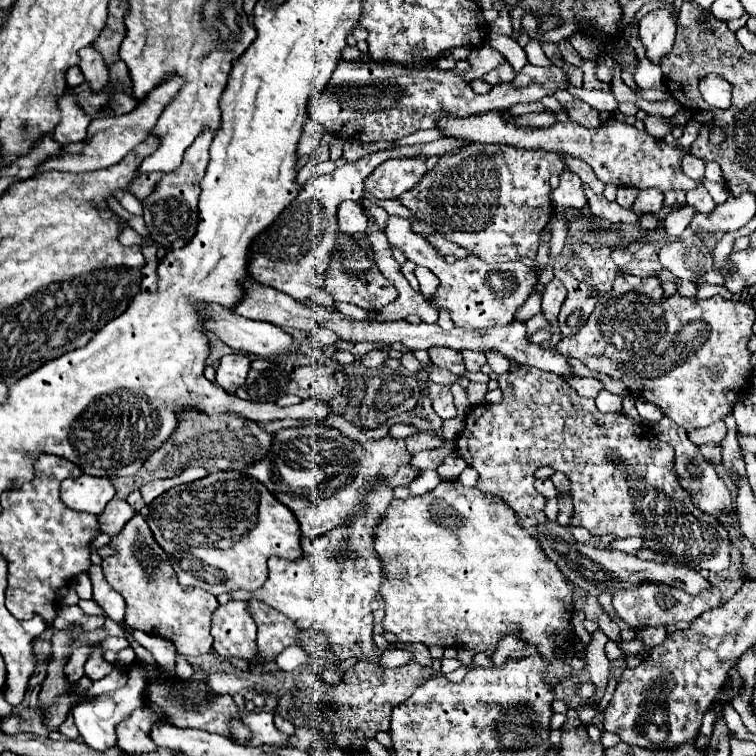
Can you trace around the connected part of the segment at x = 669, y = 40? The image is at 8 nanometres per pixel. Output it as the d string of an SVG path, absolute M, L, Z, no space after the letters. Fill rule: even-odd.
M672 5L666 9L650 11L640 19L640 39L646 49L646 59L650 63L660 65L662 57L666 57L674 45L676 35L676 19L672 17Z

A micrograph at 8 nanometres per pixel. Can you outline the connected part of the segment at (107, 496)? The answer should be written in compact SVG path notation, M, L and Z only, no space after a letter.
M80 475L76 479L64 479L60 497L62 501L76 509L76 511L88 511L88 513L102 513L106 503L116 495L114 485L108 477L92 477L92 475Z

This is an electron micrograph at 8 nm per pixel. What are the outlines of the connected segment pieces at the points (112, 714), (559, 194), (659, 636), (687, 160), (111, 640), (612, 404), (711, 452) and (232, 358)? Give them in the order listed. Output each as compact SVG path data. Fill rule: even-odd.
M134 667L130 673L128 673L128 681L124 687L120 689L114 689L110 693L102 693L98 697L94 697L92 701L84 701L84 703L78 703L74 705L72 709L72 715L74 715L74 721L76 721L76 727L84 739L86 745L90 745L92 749L96 751L106 751L108 747L114 747L116 745L116 733L114 733L114 723L122 723L126 721L132 711L136 707L140 707L142 703L142 689L146 685L146 673L144 669L140 667Z
M566 169L560 175L558 187L552 191L554 211L558 211L558 209L584 209L586 203L588 201L586 201L580 177L576 177L572 171Z
M640 627L638 637L644 641L644 645L656 647L656 645L660 645L660 641L664 641L666 629L664 627Z
M684 155L682 159L684 175L688 175L690 179L700 179L704 175L704 169L706 169L704 159L698 159L696 155Z
M107 637L99 643L95 644L94 646L101 646L105 650L111 650L118 653L119 651L130 647L130 643L128 643L128 641L125 638Z
M604 389L596 397L596 405L602 413L618 413L618 411L622 411L622 395L614 395Z
M718 443L700 445L700 451L704 451L704 457L708 457L708 461L720 463L720 445L718 445Z
M230 353L220 359L220 367L216 369L216 385L220 385L226 393L236 393L238 387L244 385L246 375L250 371L250 357L246 353Z

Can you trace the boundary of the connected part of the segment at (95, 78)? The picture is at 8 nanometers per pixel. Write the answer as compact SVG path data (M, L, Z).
M90 45L80 49L80 63L78 63L86 83L90 85L92 93L98 93L106 87L108 83L108 67L104 63L104 59L100 57L100 53L96 53L96 49L92 49Z

